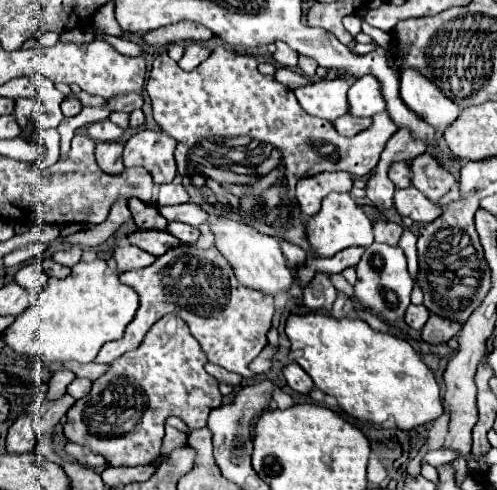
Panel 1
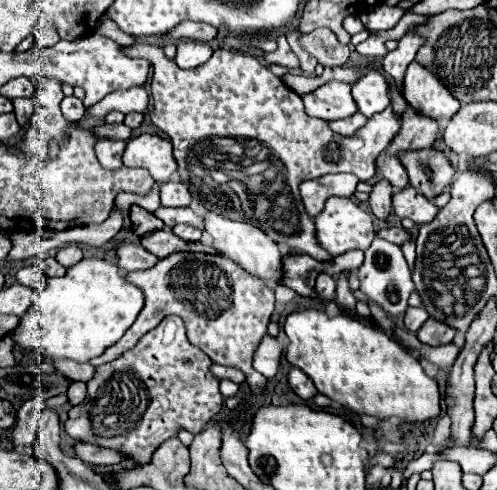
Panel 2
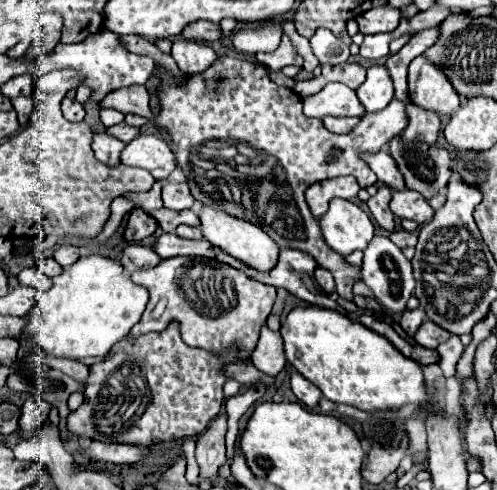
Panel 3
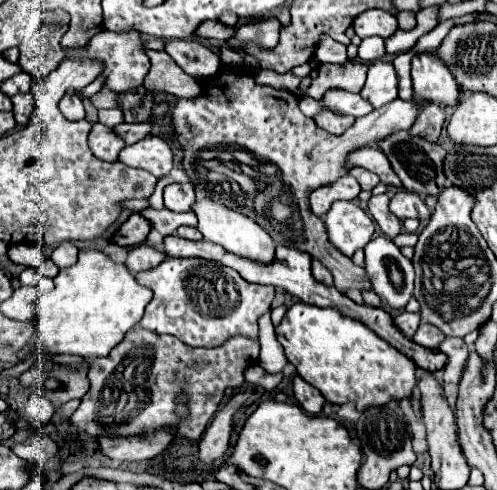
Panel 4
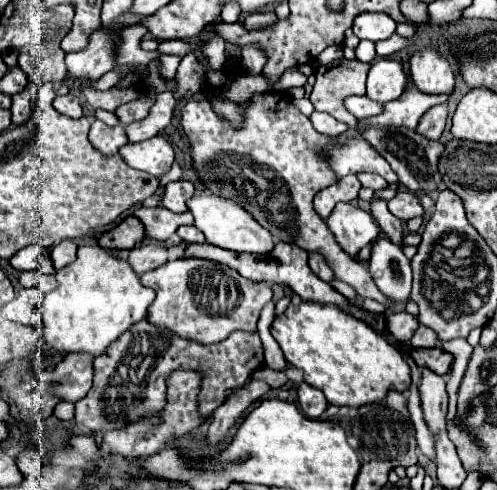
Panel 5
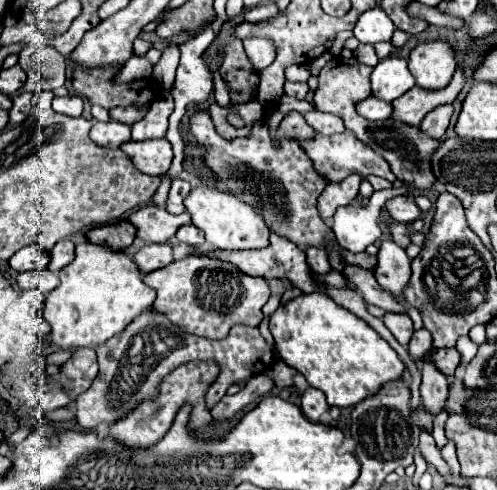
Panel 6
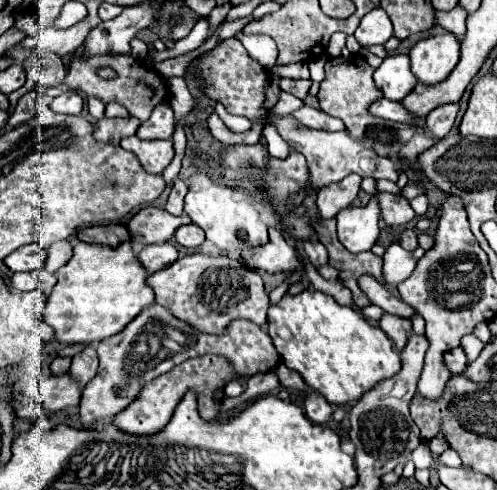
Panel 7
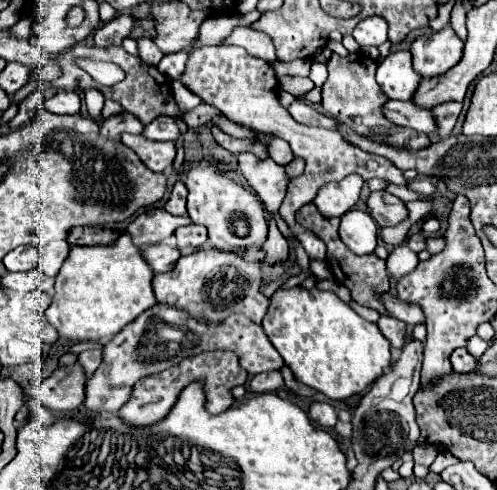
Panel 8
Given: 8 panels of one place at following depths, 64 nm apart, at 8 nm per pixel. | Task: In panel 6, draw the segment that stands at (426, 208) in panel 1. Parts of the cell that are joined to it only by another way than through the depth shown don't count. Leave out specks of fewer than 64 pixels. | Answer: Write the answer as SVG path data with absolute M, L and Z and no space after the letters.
M394 196L386 202L384 208L390 214L390 218L400 224L410 224L416 218L420 218L420 214L422 214L420 208L416 208L414 198L410 198L410 196Z

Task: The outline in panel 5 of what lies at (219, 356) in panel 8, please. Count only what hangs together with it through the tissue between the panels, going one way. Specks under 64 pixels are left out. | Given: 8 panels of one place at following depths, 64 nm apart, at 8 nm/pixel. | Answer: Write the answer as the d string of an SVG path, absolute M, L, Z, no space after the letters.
M176 370L168 376L168 392L166 392L166 406L160 414L156 416L148 416L148 418L140 418L124 428L118 430L108 430L104 436L106 446L112 452L124 454L124 456L150 456L154 452L158 452L168 440L172 438L180 438L184 434L188 434L190 430L198 428L200 424L204 424L206 420L200 416L198 412L198 392L200 392L200 384L202 384L202 374L200 370Z

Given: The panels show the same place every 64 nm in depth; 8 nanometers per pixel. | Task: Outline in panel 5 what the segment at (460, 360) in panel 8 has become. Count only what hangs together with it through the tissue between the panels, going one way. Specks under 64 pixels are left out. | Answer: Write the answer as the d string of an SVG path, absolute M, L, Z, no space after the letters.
M408 348L410 356L416 360L416 364L420 368L430 368L434 370L436 374L448 374L450 372L450 366L452 366L452 354L448 354L446 350L442 348L426 348L426 350L412 350Z

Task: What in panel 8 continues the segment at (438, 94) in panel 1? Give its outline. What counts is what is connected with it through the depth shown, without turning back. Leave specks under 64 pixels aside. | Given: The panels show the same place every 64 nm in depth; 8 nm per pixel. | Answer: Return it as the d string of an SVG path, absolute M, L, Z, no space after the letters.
M444 26L438 32L418 36L412 42L410 52L416 72L420 72L424 78L432 78L452 68L460 60L462 48L464 42L458 38L458 34L450 26Z

